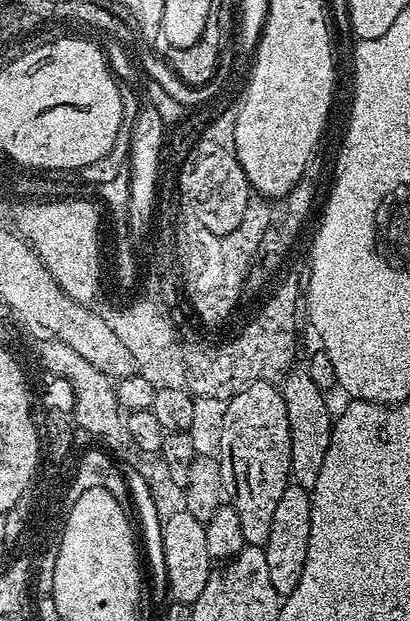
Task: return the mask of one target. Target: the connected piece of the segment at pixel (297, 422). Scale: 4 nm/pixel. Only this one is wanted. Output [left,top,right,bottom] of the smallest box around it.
[282,369,333,488]

